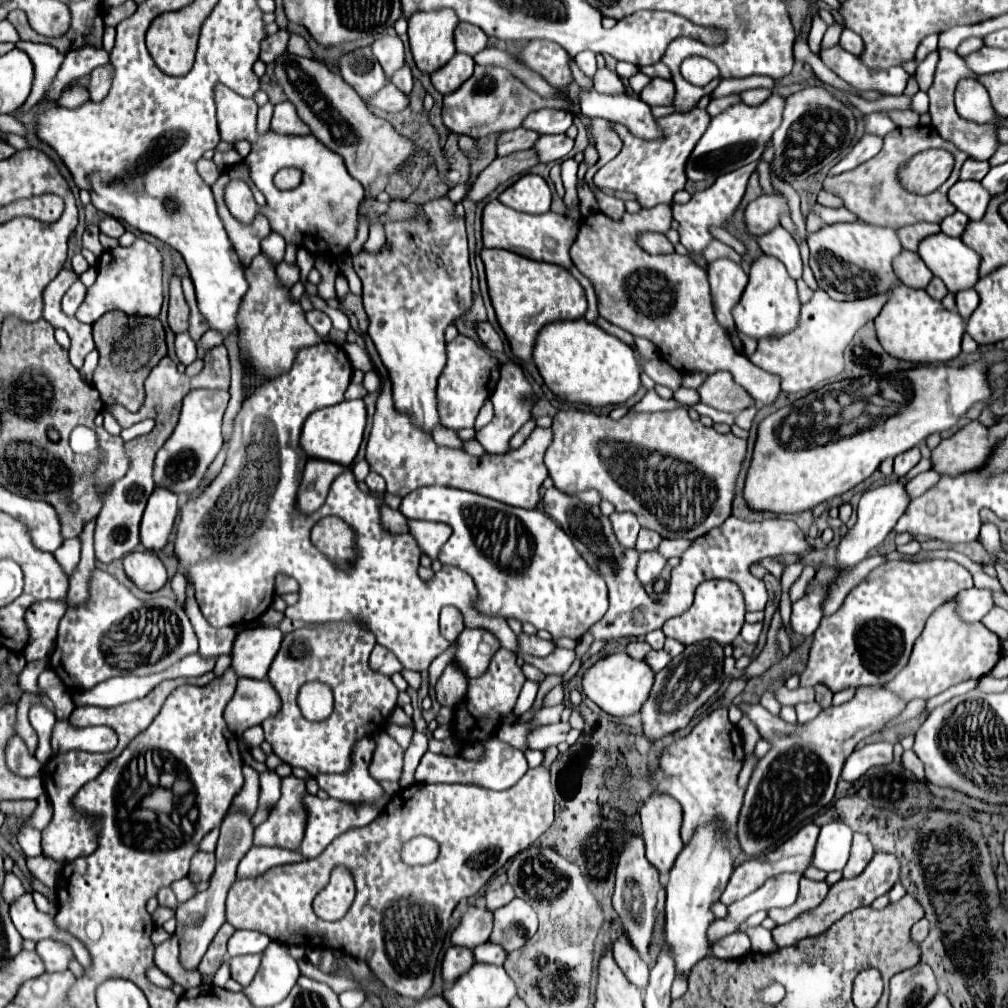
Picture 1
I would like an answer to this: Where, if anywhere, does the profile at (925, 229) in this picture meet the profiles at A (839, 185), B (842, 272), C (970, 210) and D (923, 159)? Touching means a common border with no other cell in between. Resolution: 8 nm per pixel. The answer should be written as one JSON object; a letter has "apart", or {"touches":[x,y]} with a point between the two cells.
{"A":{"touches":[917,222]},"B":{"touches":[900,239]},"C":"apart","D":"apart"}

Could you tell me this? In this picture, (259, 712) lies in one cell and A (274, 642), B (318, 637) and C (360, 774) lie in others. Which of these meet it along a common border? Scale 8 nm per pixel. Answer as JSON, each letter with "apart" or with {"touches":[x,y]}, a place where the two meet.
{"A":{"touches":[252,677]},"B":{"touches":[279,697]},"C":"apart"}

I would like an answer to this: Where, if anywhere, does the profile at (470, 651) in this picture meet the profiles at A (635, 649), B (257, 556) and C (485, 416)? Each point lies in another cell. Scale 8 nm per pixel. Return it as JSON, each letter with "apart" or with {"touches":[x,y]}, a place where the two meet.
{"A":"apart","B":{"touches":[487,631]},"C":"apart"}

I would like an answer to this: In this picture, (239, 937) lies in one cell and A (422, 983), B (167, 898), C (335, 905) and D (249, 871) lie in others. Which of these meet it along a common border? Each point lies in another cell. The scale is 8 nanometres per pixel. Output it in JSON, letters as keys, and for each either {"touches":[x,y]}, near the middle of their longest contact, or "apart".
{"A":{"touches":[256,930]},"B":"apart","C":"apart","D":"apart"}

